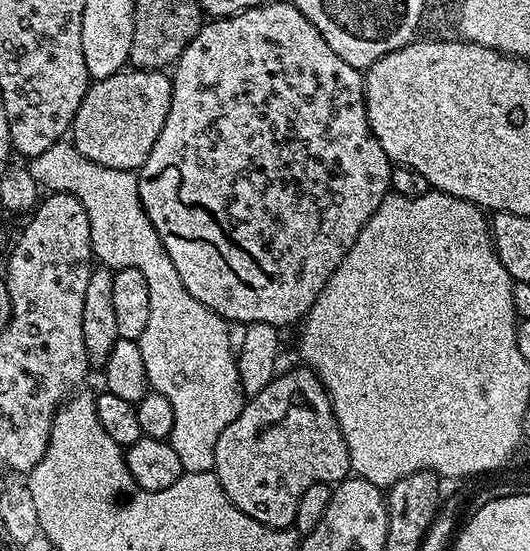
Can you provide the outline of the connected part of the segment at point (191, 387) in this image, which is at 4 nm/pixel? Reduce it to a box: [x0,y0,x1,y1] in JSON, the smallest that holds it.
[27,139,247,473]

